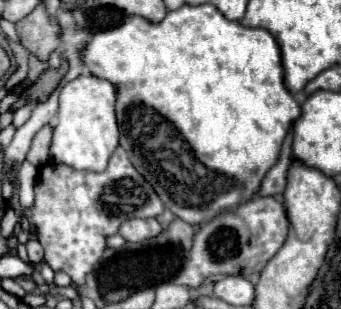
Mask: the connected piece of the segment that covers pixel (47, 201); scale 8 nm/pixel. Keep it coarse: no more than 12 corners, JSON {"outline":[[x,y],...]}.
{"outline":[[122,146],[104,172],[46,164],[24,210],[76,286],[106,238],[164,204]]}

